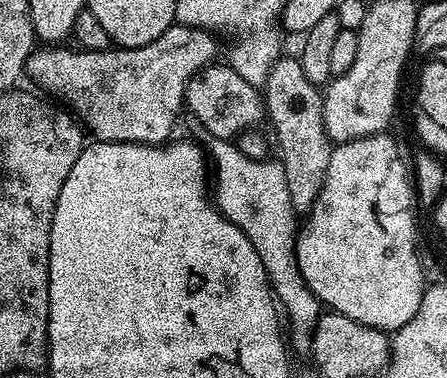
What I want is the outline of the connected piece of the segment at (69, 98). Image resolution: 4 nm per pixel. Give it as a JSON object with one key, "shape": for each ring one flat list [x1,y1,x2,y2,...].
{"shape":[[176,22,169,30,165,30,165,34,161,34,161,38,153,38,153,42,136,48,112,46,104,52,89,52,74,47,63,48,67,46,43,46,32,52,27,59,25,76,28,81,31,79,33,83,40,84,48,97,66,105,82,121,86,131,95,135,96,141,113,144,166,144,172,139,175,115,179,108,181,112,184,107,183,95,188,82,216,59,214,38,216,39,208,29,191,28,188,24]]}

